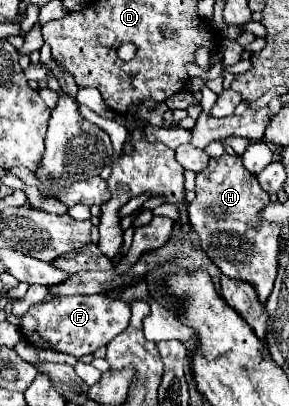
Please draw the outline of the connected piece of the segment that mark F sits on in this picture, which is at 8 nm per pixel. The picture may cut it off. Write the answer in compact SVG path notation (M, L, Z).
M104 293L100 295L70 295L70 297L54 297L52 301L44 301L32 305L20 317L20 333L22 337L40 349L54 349L74 357L90 355L98 347L112 341L118 333L122 333L130 323L130 305L118 299L110 299Z

